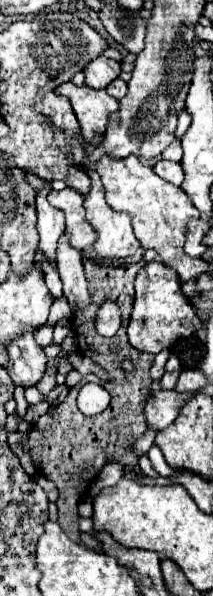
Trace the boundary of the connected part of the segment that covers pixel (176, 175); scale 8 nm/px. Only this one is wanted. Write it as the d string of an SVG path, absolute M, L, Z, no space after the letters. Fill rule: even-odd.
M158 160L154 164L154 172L164 178L166 182L174 184L174 186L180 186L182 180L184 180L184 172L180 168L180 162L172 162L172 160Z

